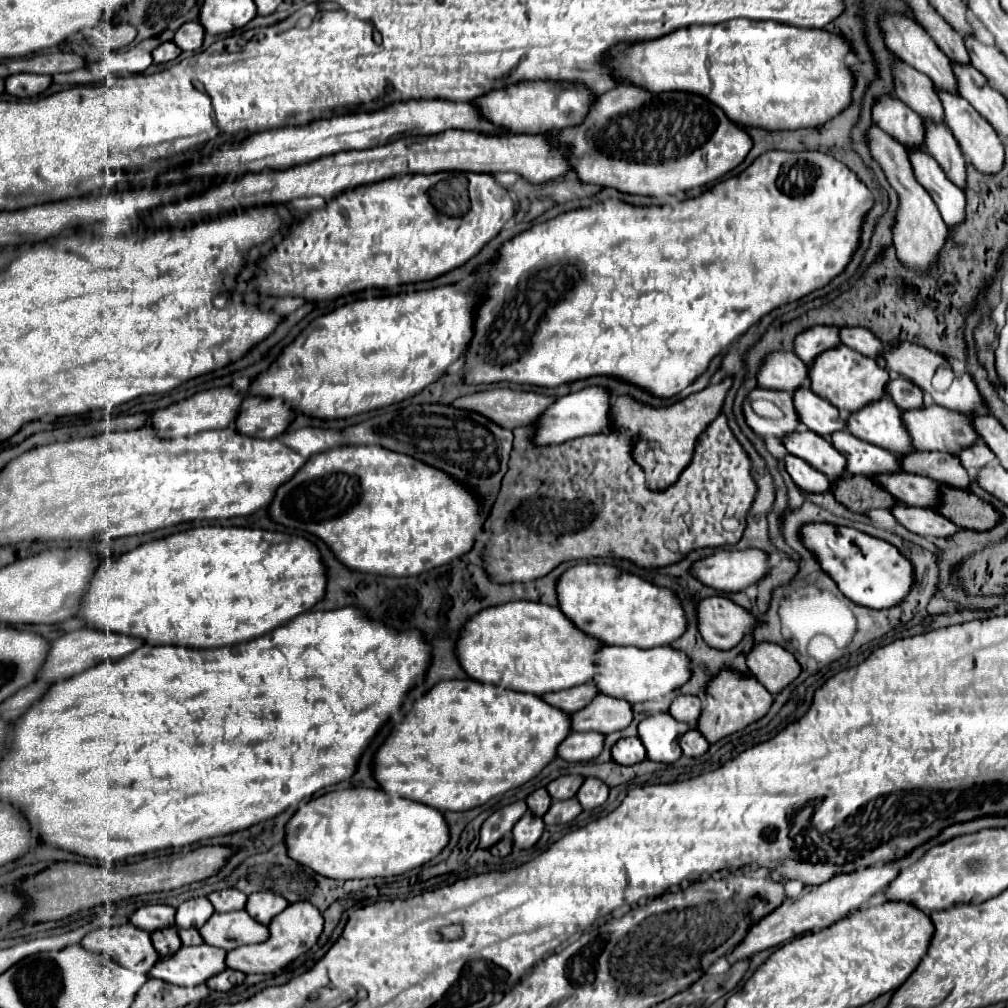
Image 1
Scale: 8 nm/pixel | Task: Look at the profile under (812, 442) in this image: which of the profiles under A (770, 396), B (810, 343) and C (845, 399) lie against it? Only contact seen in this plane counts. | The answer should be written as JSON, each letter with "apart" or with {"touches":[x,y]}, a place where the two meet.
{"A":{"touches":[790,431]},"B":"apart","C":"apart"}

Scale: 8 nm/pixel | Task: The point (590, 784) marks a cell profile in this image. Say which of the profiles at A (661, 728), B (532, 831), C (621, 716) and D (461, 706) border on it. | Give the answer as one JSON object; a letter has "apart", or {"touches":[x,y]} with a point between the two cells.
{"A":"apart","B":"apart","C":"apart","D":"apart"}

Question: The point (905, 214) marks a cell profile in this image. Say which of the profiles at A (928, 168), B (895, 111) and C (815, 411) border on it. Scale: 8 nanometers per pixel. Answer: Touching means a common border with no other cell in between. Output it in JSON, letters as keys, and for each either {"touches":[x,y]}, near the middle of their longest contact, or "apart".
{"A":{"touches":[924,188]},"B":{"touches":[889,134]},"C":"apart"}

